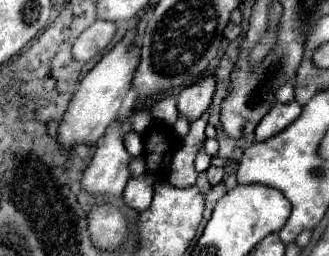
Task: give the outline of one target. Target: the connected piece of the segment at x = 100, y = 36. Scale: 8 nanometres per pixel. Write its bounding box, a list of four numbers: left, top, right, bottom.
[72,21,116,63]

